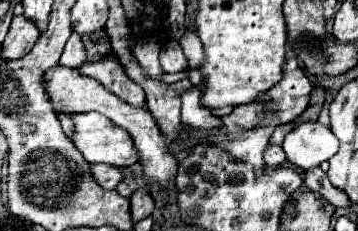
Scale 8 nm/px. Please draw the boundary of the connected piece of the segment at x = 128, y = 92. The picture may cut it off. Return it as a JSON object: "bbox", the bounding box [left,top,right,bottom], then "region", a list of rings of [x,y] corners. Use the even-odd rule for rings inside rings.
{"bbox":[78,55,146,107],"region":[[[102,55],[94,61],[84,61],[78,71],[86,77],[98,79],[106,89],[116,93],[120,99],[128,101],[134,107],[144,107],[146,97],[140,85],[136,85],[126,73],[122,63],[114,55]]]}

